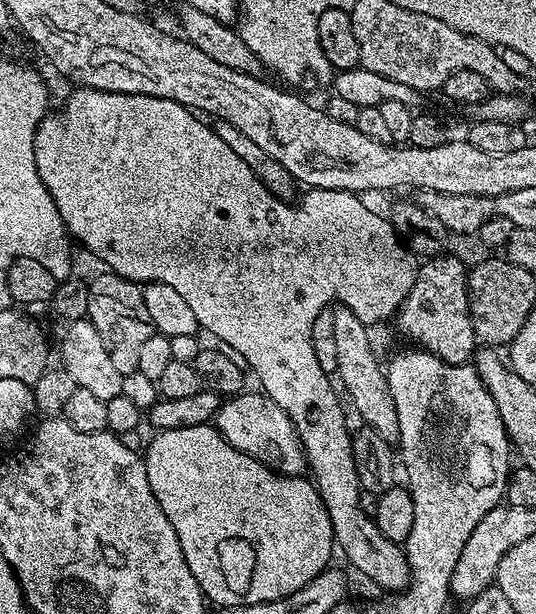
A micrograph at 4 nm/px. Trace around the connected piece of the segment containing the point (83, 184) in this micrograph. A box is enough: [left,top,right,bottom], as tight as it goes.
[32,88,418,592]

